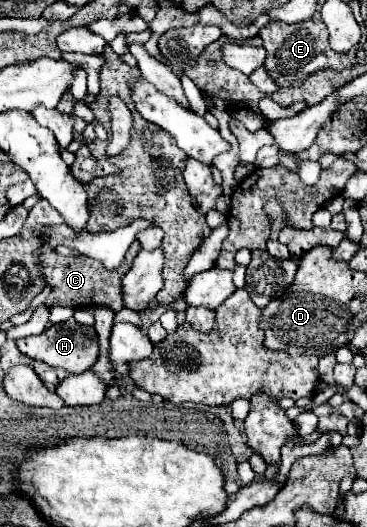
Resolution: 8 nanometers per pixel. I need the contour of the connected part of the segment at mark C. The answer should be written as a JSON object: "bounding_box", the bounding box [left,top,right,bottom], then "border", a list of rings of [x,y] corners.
{"bounding_box":[40,241,140,311],"border":[[[136,241],[130,245],[130,249],[124,257],[124,263],[116,271],[106,271],[100,261],[94,261],[86,255],[62,257],[52,247],[46,245],[40,255],[40,263],[44,267],[42,269],[44,279],[52,287],[52,295],[48,297],[46,305],[48,307],[52,307],[52,305],[68,305],[68,307],[86,307],[88,305],[90,307],[90,303],[92,303],[92,305],[108,305],[108,309],[120,311],[124,307],[124,303],[122,303],[122,275],[128,273],[132,259],[138,251],[140,251],[140,243]]]}

